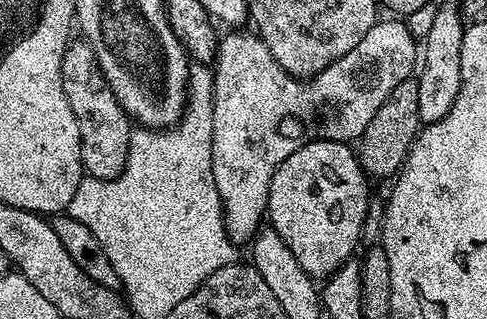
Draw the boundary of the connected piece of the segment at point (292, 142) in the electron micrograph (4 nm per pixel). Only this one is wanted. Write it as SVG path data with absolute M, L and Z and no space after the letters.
M378 20L371 32L367 32L367 36L363 36L363 40L359 40L359 44L355 44L355 48L351 48L351 52L347 52L347 56L343 56L339 60L335 60L327 68L323 68L323 72L319 72L315 78L296 78L291 76L281 65L279 60L275 60L275 56L271 56L271 52L267 48L267 44L263 44L261 35L256 32L250 32L248 29L237 28L229 35L222 37L217 44L217 56L212 63L213 71L213 143L211 144L211 152L213 153L213 171L215 172L215 188L219 188L219 196L221 203L225 209L225 227L229 233L229 238L235 244L252 243L253 238L261 229L267 218L269 208L269 189L271 188L271 180L275 176L275 172L279 168L279 164L283 164L283 160L287 160L287 156L291 156L291 152L295 152L306 141L307 134L305 130L313 130L317 126L317 118L321 118L321 134L322 139L331 142L349 142L350 140L360 139L361 133L367 128L367 124L371 124L371 116L375 116L375 112L379 112L379 108L383 104L383 100L387 100L387 96L391 96L391 92L395 88L395 84L399 84L403 80L407 80L415 70L419 62L419 42L413 37L409 31L408 25L401 20L389 20L393 22L385 22Z

